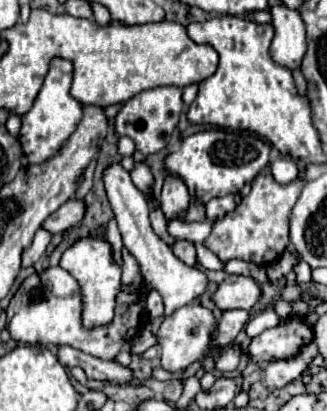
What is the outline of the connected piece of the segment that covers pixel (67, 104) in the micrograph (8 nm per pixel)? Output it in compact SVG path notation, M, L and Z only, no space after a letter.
M54 59L50 63L50 71L32 109L22 117L22 129L18 141L30 163L44 163L46 159L50 159L80 123L82 105L70 97L70 85L72 85L72 63L64 59Z

